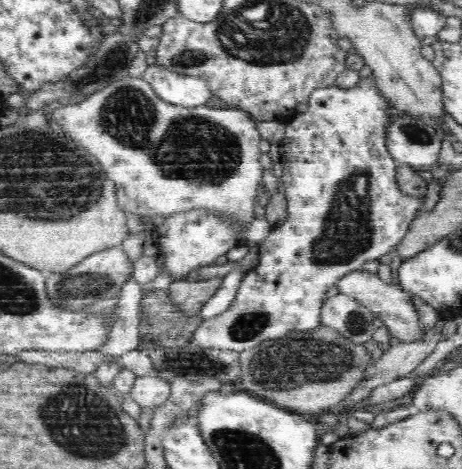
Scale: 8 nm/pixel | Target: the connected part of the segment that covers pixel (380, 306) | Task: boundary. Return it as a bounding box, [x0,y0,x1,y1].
[335,270,426,343]

